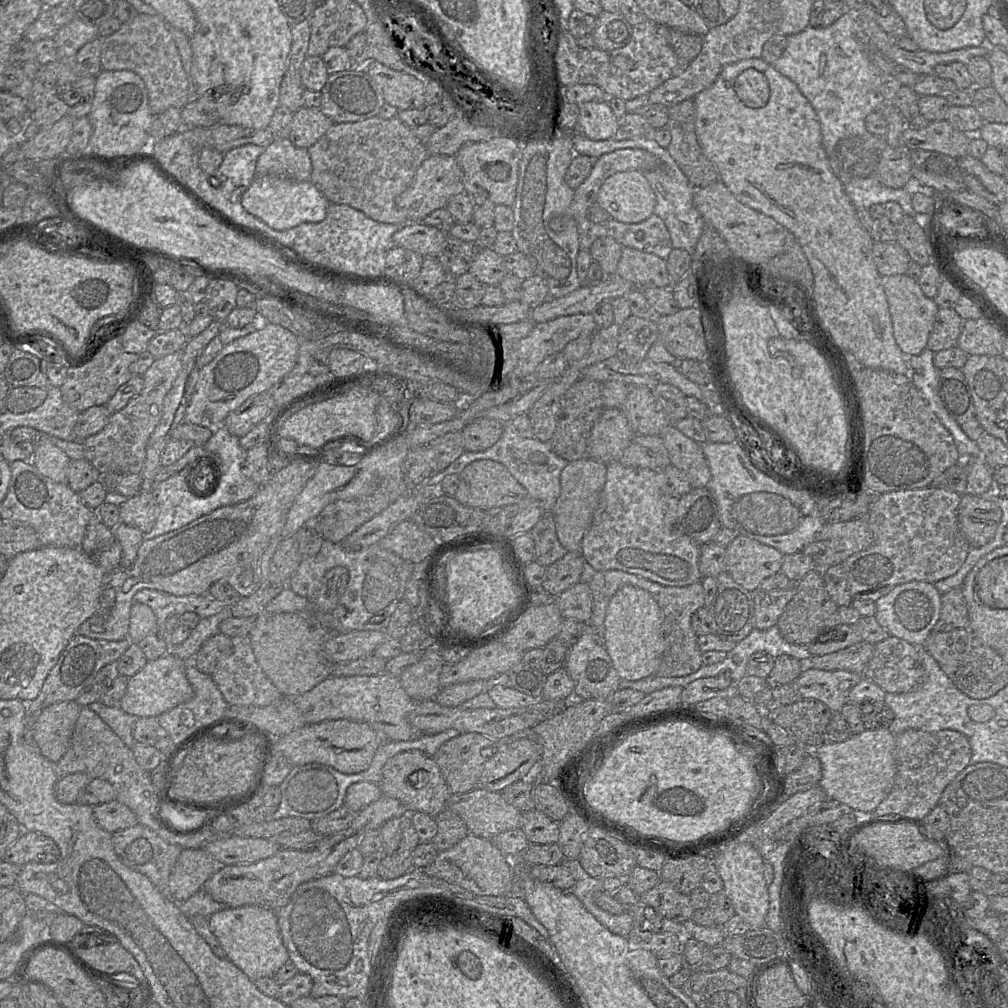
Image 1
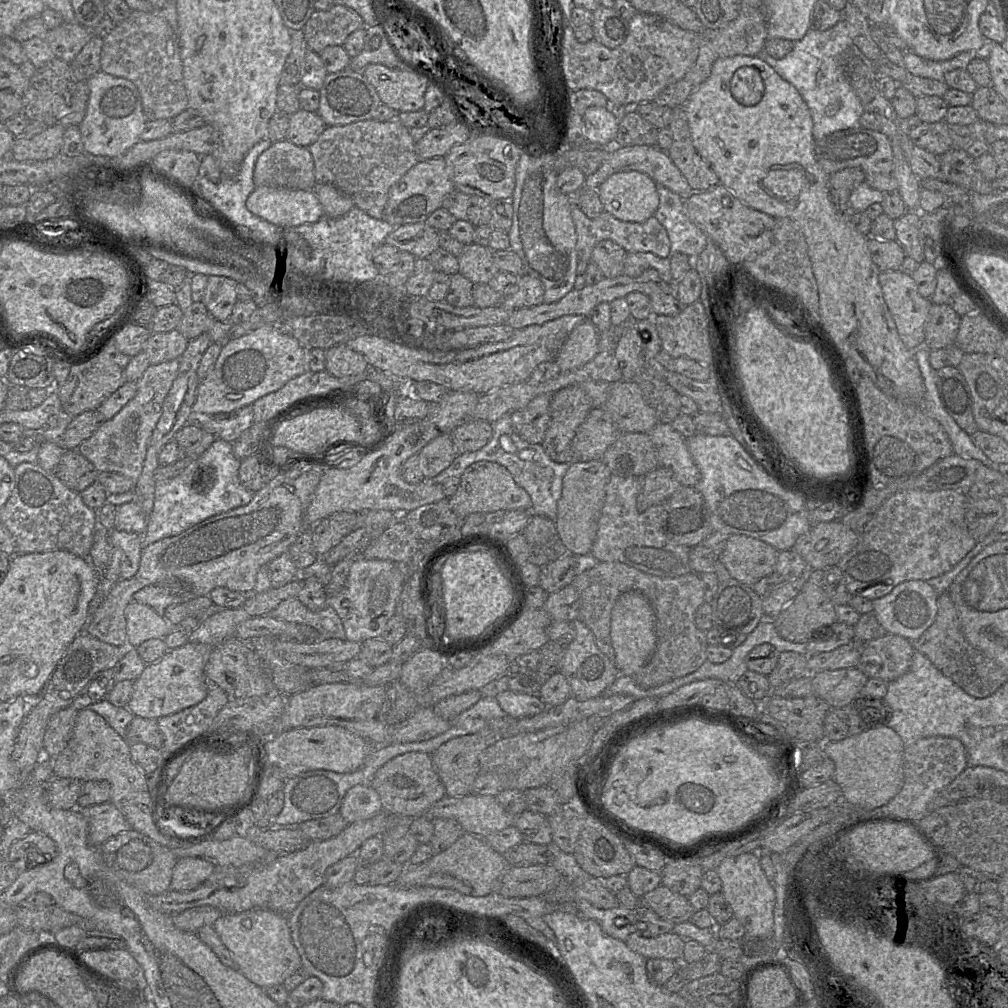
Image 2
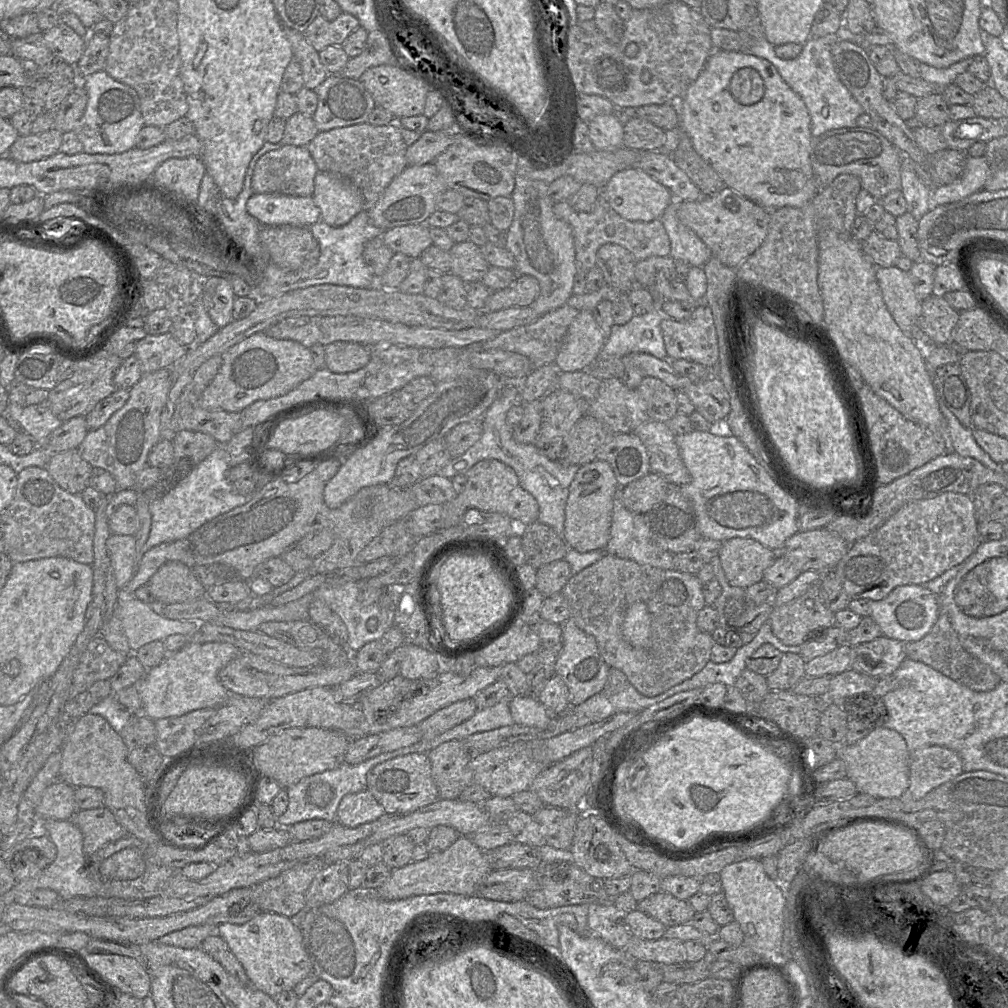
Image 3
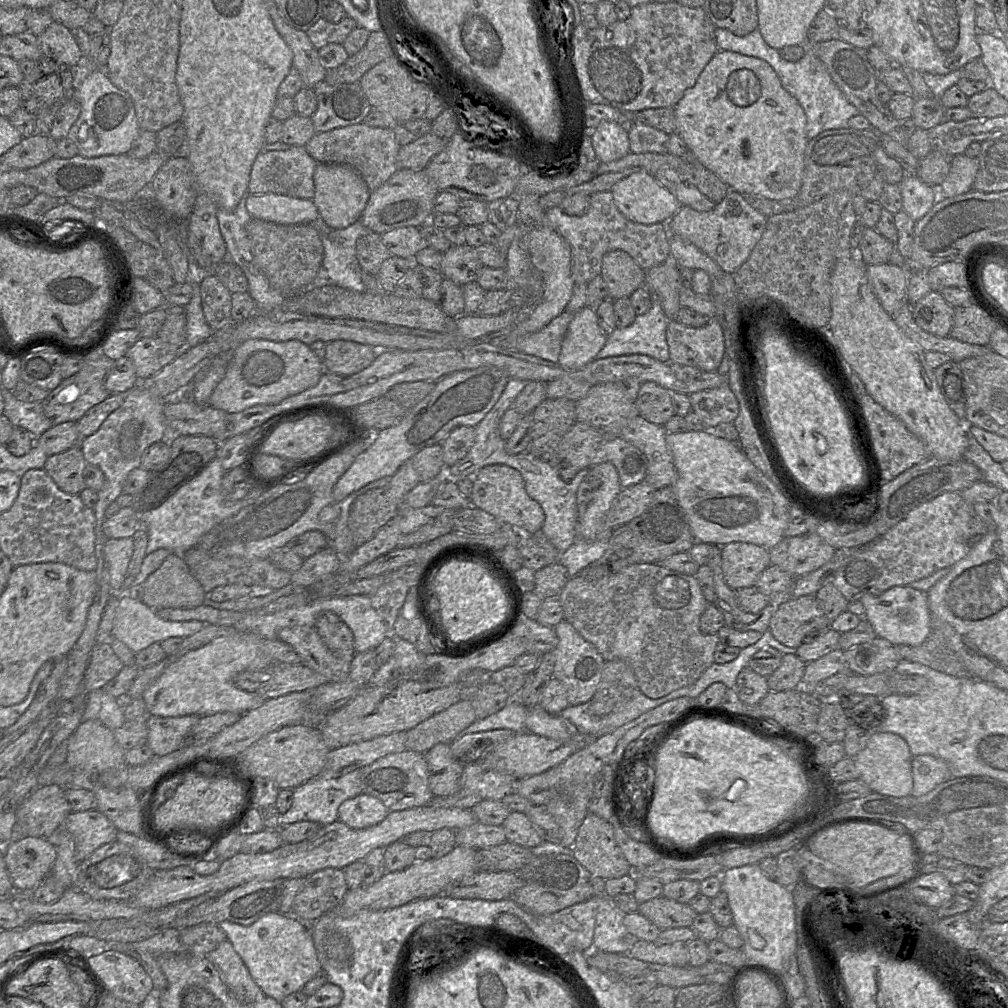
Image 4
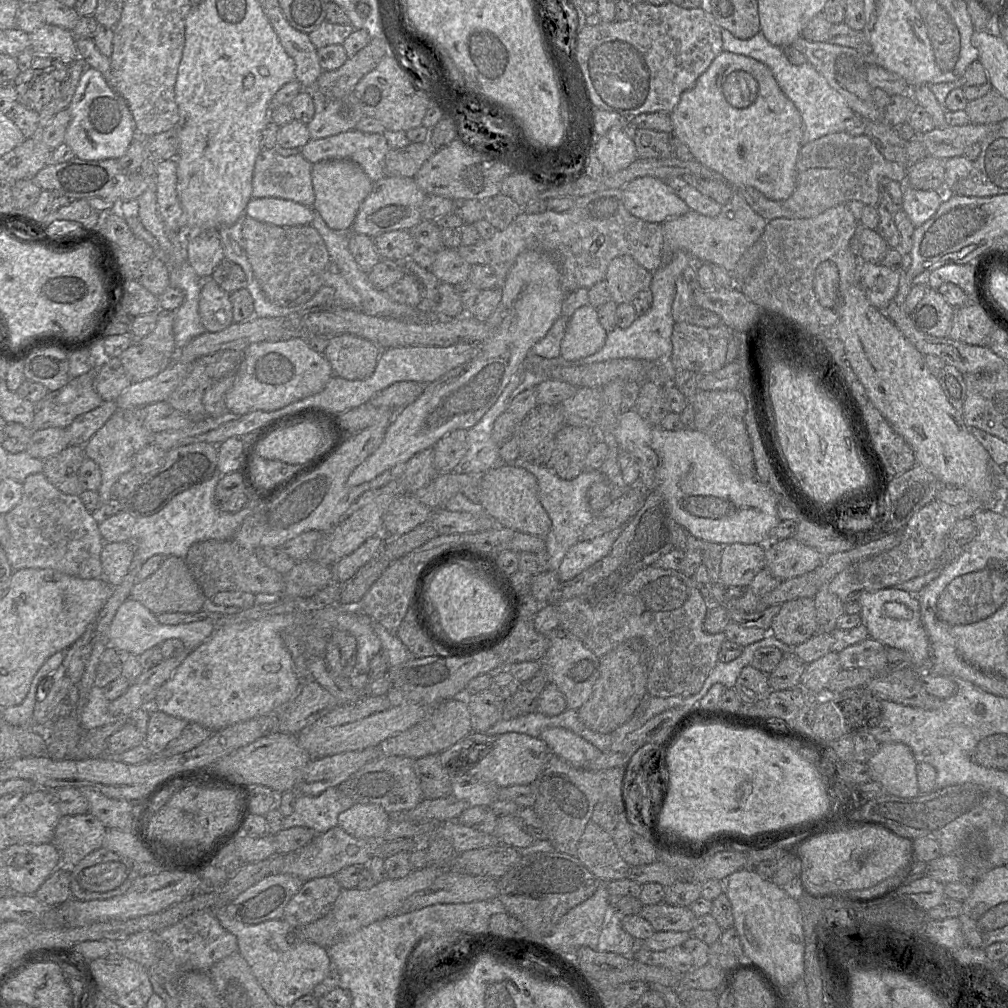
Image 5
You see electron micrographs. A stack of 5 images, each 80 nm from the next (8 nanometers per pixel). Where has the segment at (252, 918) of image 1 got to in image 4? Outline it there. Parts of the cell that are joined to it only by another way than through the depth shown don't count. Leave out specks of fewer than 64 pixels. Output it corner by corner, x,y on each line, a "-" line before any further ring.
274,912
262,916
249,926
223,921
219,927
226,933
263,993
281,1002
287,995
301,990
321,971
309,924
294,915

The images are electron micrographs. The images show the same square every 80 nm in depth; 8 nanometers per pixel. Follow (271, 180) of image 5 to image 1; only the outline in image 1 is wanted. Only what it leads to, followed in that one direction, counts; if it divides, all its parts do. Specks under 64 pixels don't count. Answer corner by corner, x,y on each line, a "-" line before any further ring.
275,139
259,156
256,172
257,175
309,181
312,174
311,158
307,149
296,147
289,139

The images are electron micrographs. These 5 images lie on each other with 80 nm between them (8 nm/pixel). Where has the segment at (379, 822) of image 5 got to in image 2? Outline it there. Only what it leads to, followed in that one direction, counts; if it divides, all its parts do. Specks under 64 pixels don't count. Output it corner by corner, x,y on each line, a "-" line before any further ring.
356,785
348,789
339,810
348,824
365,820
383,811
380,797
372,786

